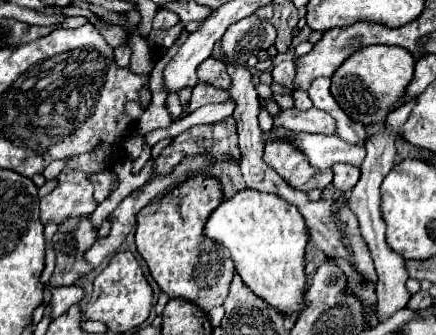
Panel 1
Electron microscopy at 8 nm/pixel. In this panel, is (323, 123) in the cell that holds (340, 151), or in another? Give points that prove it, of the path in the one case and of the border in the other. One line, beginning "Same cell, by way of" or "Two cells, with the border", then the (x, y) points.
Two cells, with the border (274, 125), (282, 126), (283, 128), (288, 128), (289, 130), (299, 132), (312, 132), (327, 136), (337, 135)

